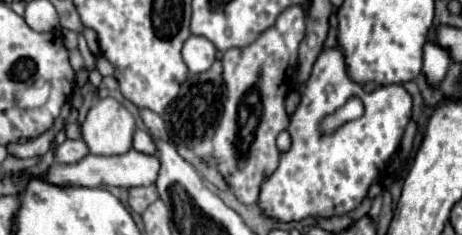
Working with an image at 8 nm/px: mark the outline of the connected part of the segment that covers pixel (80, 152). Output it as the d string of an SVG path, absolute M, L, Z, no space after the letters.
M65 140L61 146L55 146L53 148L55 162L59 162L59 164L75 164L87 152L89 152L89 148L85 146L83 140Z

